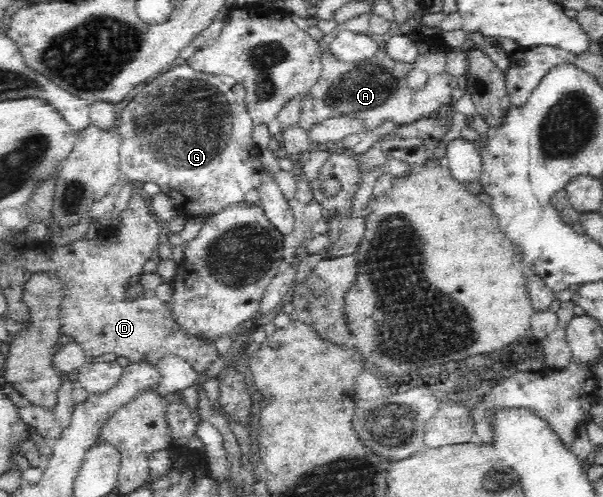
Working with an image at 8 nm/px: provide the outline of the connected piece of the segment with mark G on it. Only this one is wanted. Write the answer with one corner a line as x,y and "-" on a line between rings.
178,61
172,65
172,68
166,69
163,73
155,76
152,80
146,82
146,86
122,108
118,119
118,130
122,134
122,146
119,152
119,168
121,176
132,178
132,180
144,180
144,182
158,182
164,190
164,194
170,198
172,203
176,204
179,212
187,217
205,218
212,216
224,210
228,205
244,201
245,195
252,188
257,189
260,186
261,174
264,172
260,156
262,149
256,147
256,142
252,139
252,129
255,124
249,115
246,92
244,85
240,84
236,79
228,75
214,75
212,73
204,73
198,69
192,68
187,62

